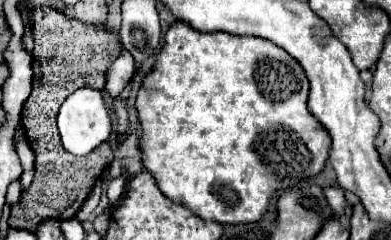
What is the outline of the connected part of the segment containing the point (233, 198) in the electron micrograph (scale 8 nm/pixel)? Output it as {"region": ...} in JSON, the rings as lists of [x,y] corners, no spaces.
{"region":[[[174,22],[166,32],[164,48],[158,54],[158,62],[154,64],[152,72],[146,76],[144,86],[138,92],[136,108],[142,124],[140,148],[142,148],[144,166],[158,180],[158,188],[164,192],[164,196],[168,196],[176,204],[190,208],[202,220],[214,220],[220,224],[258,222],[268,212],[270,198],[282,190],[280,178],[312,178],[324,168],[330,156],[330,134],[322,128],[322,124],[318,124],[318,120],[314,120],[314,116],[310,116],[310,110],[306,106],[308,94],[310,94],[310,82],[302,66],[282,48],[274,46],[270,40],[254,36],[232,36],[228,32],[198,32],[184,22]]]}

